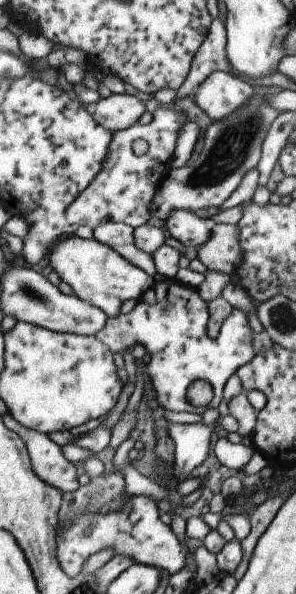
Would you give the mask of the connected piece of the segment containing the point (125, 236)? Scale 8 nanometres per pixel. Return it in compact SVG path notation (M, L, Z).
M104 222L92 229L93 238L116 253L119 253L134 267L141 269L149 276L155 274L153 259L150 254L144 253L135 247L132 241L134 228L120 222Z

